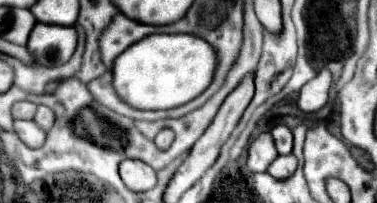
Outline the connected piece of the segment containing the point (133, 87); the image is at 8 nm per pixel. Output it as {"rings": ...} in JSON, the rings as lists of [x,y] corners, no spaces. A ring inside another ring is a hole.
{"rings":[[[152,34],[122,52],[112,68],[118,96],[140,110],[178,108],[200,96],[214,78],[216,50],[194,34]]]}

